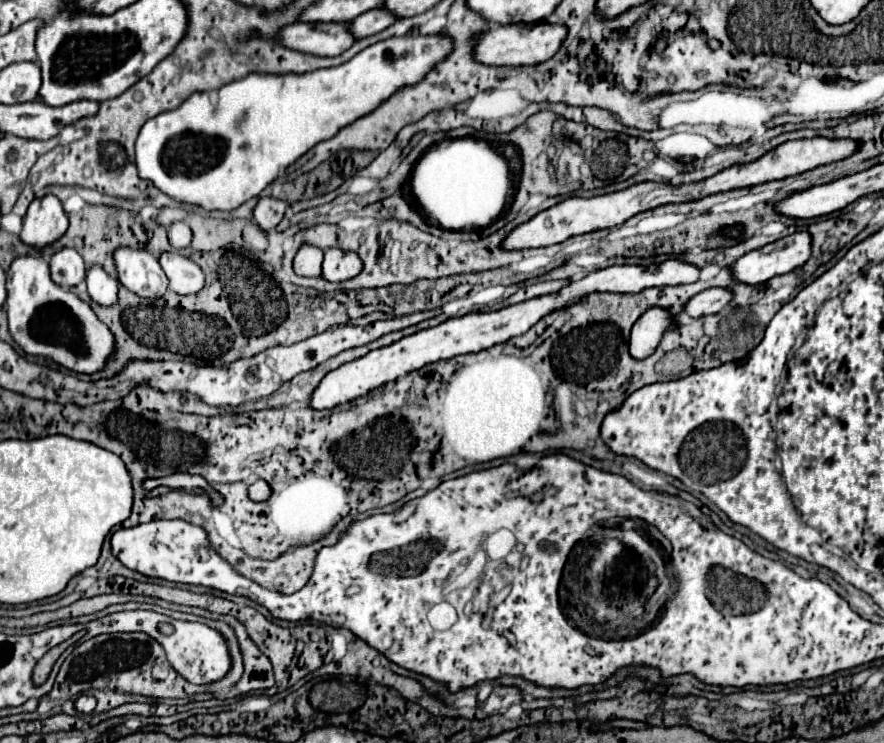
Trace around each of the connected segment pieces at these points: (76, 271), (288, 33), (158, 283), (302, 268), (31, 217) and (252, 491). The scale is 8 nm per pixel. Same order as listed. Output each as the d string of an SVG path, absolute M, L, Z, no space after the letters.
M61 248L51 256L51 278L61 288L77 286L85 278L85 262L73 248Z
M297 22L279 32L279 42L315 56L337 56L353 46L355 38L349 22Z
M119 246L113 252L117 280L143 298L159 298L167 290L167 278L157 258L147 250Z
M301 246L293 258L293 270L297 276L321 276L321 262L323 262L323 250L317 250L317 246Z
M49 194L43 198L35 198L29 204L19 236L25 244L43 248L61 238L65 230L67 230L67 214L59 198Z
M259 480L253 486L249 486L249 496L253 500L265 500L265 498L269 498L269 486L267 486L267 482Z

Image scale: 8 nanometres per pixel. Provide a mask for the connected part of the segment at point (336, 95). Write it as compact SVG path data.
M411 32L405 36L381 40L335 68L285 76L253 72L241 80L221 86L219 90L195 92L177 110L163 112L145 122L135 146L139 174L179 202L197 204L205 210L235 210L249 198L259 196L259 192L271 184L281 170L287 170L289 164L293 164L317 142L333 138L337 130L349 126L365 114L371 114L399 88L421 82L421 78L425 78L425 74L429 74L429 70L437 62L443 62L451 52L451 36L421 36Z

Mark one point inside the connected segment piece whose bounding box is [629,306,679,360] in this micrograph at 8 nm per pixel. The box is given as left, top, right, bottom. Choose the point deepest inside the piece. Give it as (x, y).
(646, 333)

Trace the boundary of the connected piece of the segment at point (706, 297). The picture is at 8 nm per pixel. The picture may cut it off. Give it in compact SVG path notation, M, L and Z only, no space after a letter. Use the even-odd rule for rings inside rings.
M707 288L685 304L685 312L689 318L717 314L723 308L727 308L731 300L733 300L733 292L729 288Z

